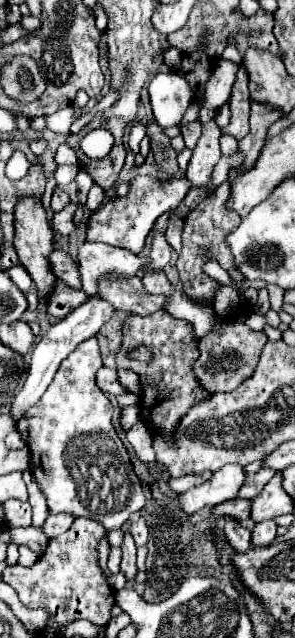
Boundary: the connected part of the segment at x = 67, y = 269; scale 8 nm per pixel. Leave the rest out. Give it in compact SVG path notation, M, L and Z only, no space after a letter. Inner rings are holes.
M54 250L50 254L50 264L52 264L52 270L54 274L66 282L70 288L82 288L82 282L80 282L80 272L78 272L78 262L64 250Z

